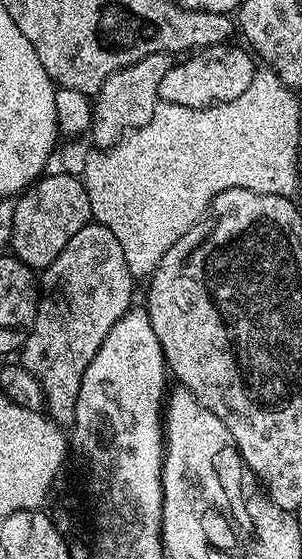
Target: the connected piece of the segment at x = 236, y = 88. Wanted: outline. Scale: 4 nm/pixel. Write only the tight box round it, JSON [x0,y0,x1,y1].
[159,44,256,109]

